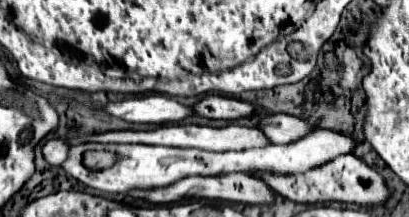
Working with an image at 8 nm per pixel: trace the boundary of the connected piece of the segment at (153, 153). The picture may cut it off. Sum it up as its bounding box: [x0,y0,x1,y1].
[62,128,354,194]

